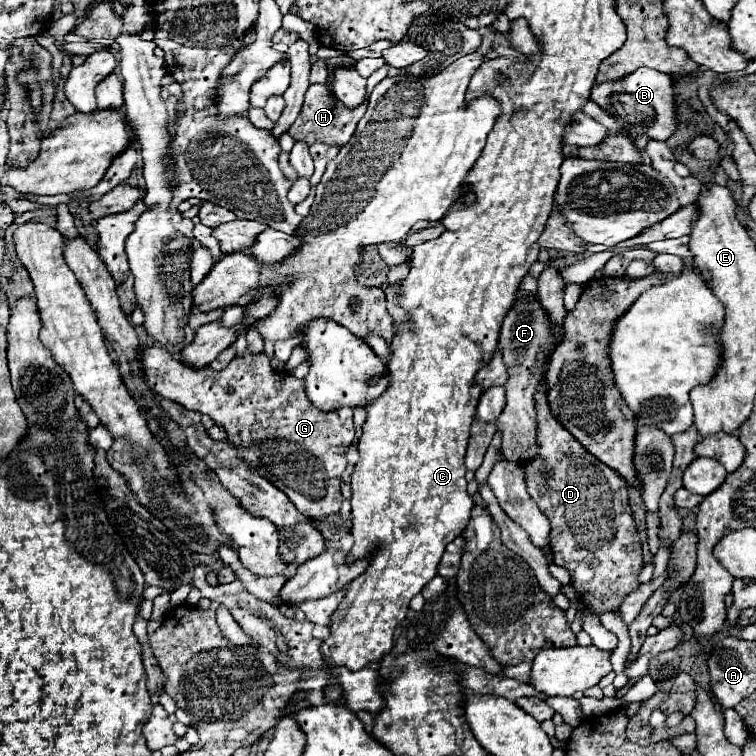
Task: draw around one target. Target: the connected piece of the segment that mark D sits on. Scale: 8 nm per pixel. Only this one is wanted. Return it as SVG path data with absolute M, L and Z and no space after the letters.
M544 383L538 385L536 393L536 411L538 411L538 445L540 445L540 463L544 463L544 473L540 473L538 465L526 467L526 483L530 497L538 503L540 511L548 517L552 525L550 533L550 547L554 563L570 571L572 587L582 603L594 611L596 615L616 611L628 593L640 587L638 573L644 567L642 559L642 545L638 539L638 531L632 519L632 511L628 505L626 481L620 481L620 475L614 473L608 465L600 463L592 453L588 453L550 413L546 401Z

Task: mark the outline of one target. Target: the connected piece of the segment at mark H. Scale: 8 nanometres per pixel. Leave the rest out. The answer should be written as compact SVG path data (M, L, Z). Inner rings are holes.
M314 83L308 87L306 99L302 105L302 113L298 115L298 121L294 121L294 125L290 125L288 133L294 141L306 141L306 145L312 145L314 141L322 141L326 145L342 147L354 135L358 121L366 113L366 103L368 101L364 101L358 109L346 109L346 105L342 105L342 101L338 101L338 97L334 97L334 93L328 89L326 83Z

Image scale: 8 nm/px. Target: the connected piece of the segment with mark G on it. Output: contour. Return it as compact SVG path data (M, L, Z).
M146 347L140 353L140 365L144 383L156 395L172 399L184 405L186 409L206 413L218 425L222 425L228 433L228 441L238 445L238 453L246 457L260 475L264 475L278 489L282 489L302 515L314 521L322 521L340 511L340 479L346 469L346 449L350 447L356 433L350 407L342 407L332 413L316 409L304 393L304 379L298 379L290 373L274 371L270 359L264 353L252 355L250 351L246 351L244 355L236 355L224 371L214 371L212 367L192 369L188 365L182 365L174 355L170 355L162 347Z

